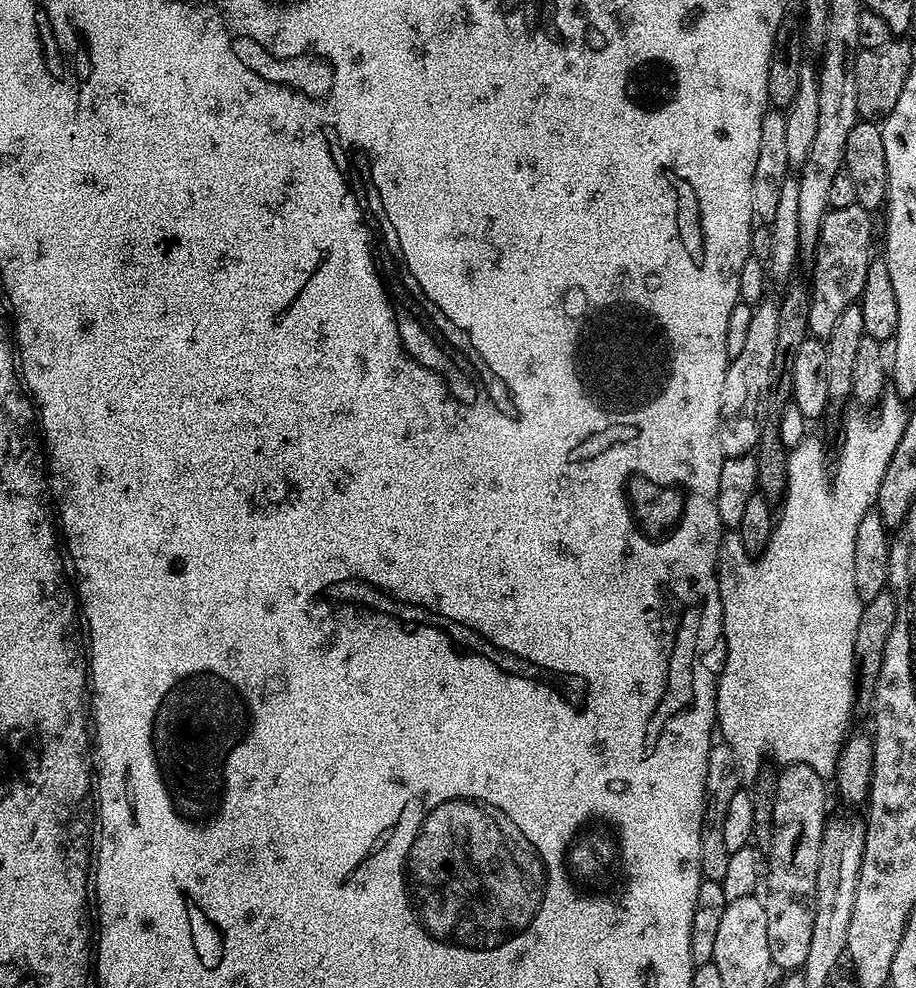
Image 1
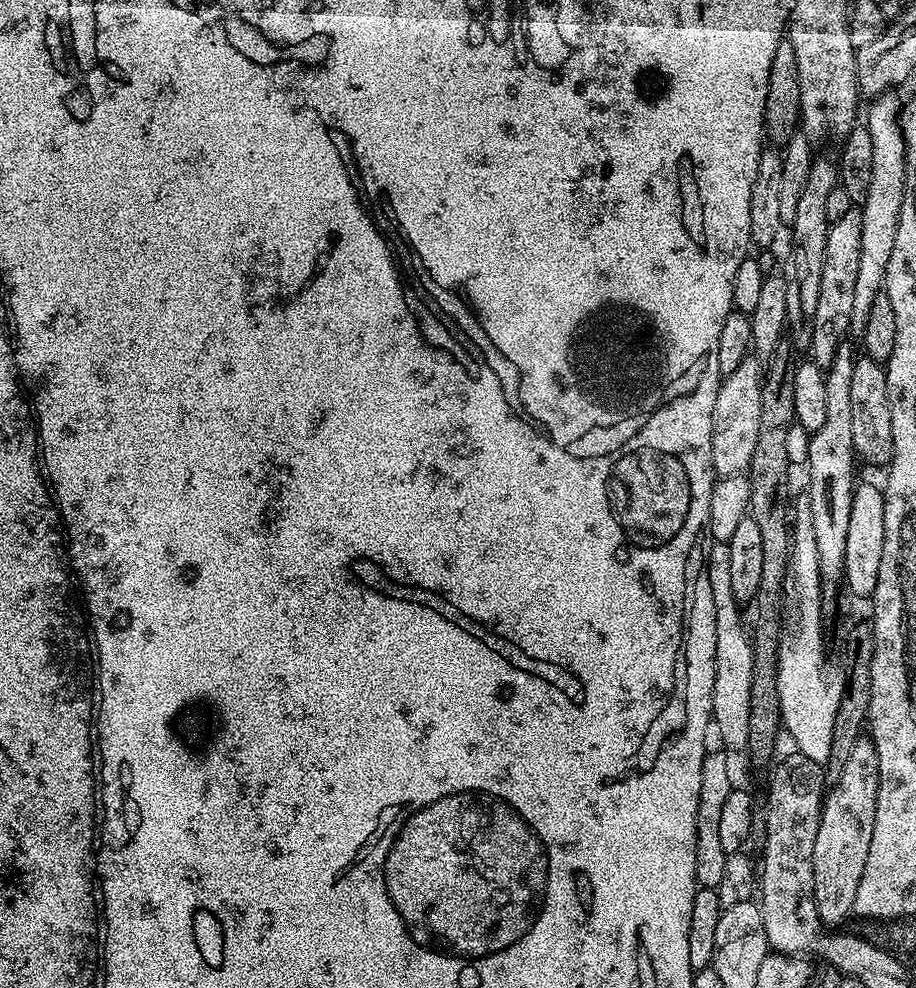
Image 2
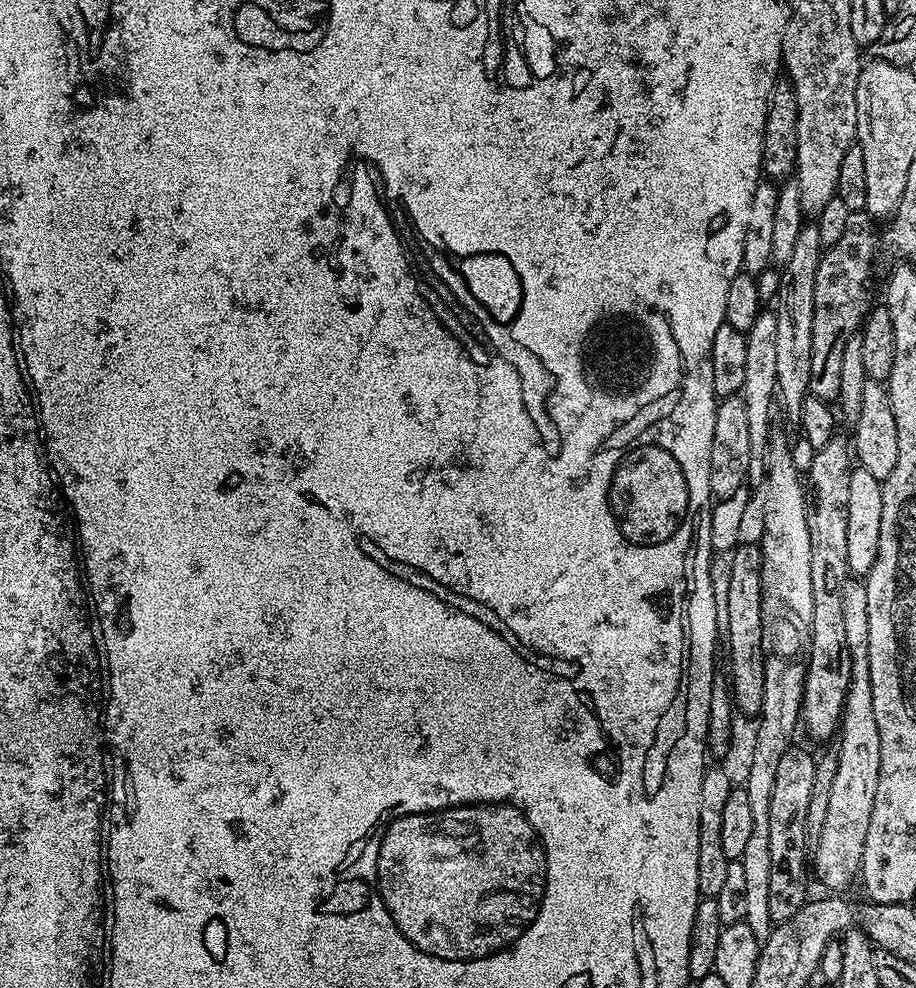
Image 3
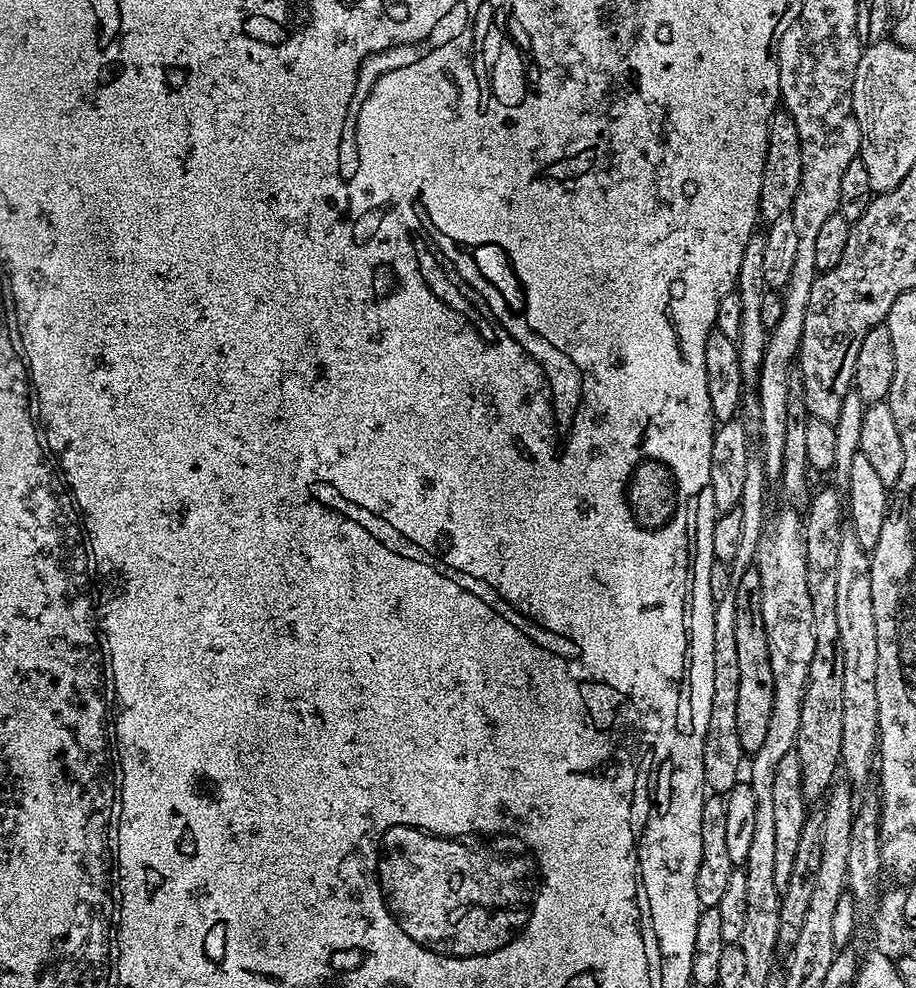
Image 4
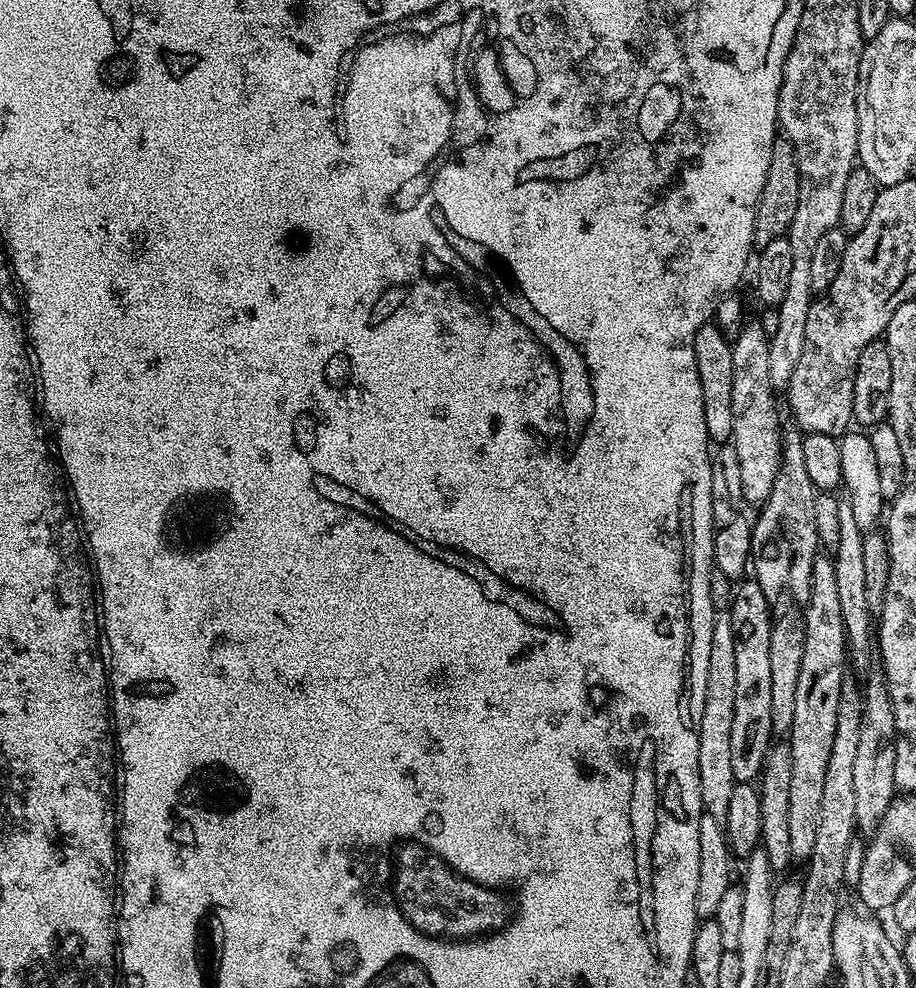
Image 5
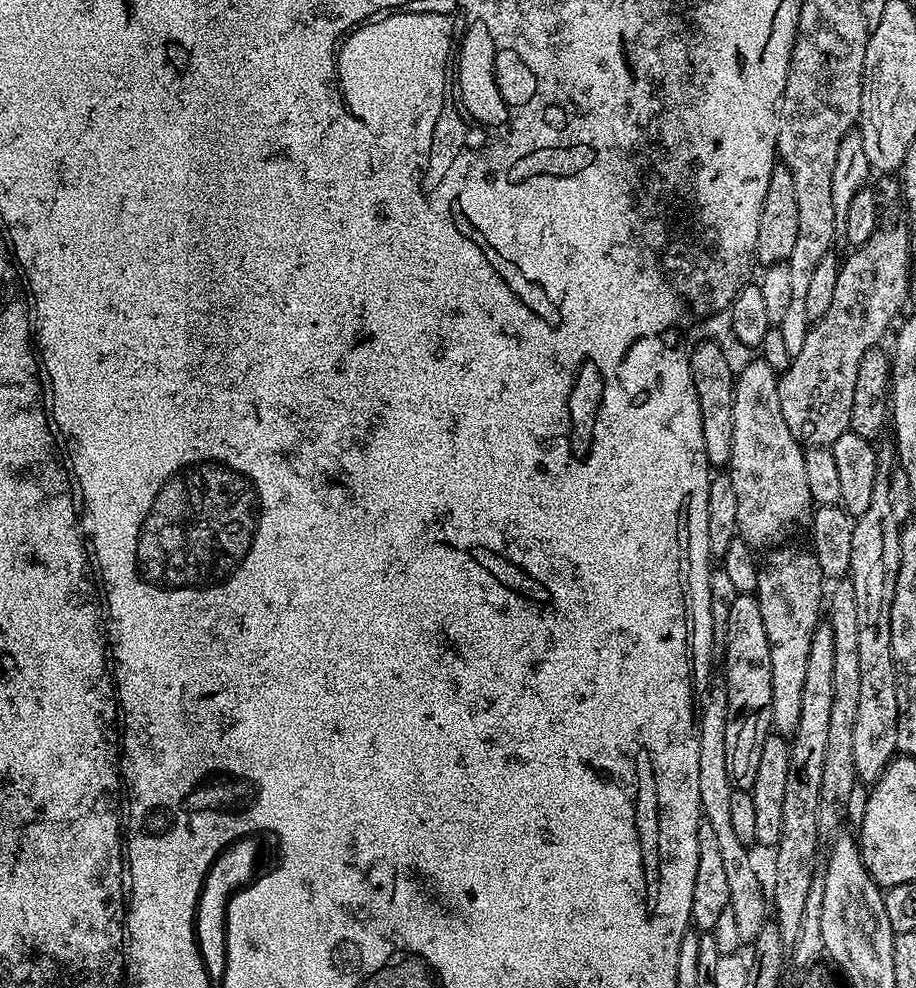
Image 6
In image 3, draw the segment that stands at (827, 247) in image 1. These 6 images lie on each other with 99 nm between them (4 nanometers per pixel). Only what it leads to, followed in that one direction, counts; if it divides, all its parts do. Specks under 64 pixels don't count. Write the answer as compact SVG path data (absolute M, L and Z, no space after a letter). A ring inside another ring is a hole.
M852 212L842 238L838 238L838 242L821 255L818 274L814 278L814 350L810 365L810 393L829 402L840 399L838 386L842 383L842 350L846 350L846 342L861 331L864 317L870 311L868 283L872 280L872 263L876 260L876 247L880 244L872 224L875 224L873 217L867 212Z

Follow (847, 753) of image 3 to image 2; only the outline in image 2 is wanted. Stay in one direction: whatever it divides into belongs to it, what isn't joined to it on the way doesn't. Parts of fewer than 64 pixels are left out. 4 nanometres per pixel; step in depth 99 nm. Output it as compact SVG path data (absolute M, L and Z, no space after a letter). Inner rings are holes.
M861 738L861 740L854 745L853 750L846 758L846 766L842 766L842 774L838 774L838 778L831 781L830 787L827 789L824 805L822 806L822 814L818 822L818 838L814 838L814 898L818 906L821 925L840 924L847 916L851 917L853 915L854 894L858 894L858 881L862 879L862 870L866 870L866 854L870 854L870 837L874 834L874 810L878 806L879 781L878 750L874 750L874 742L870 738Z

